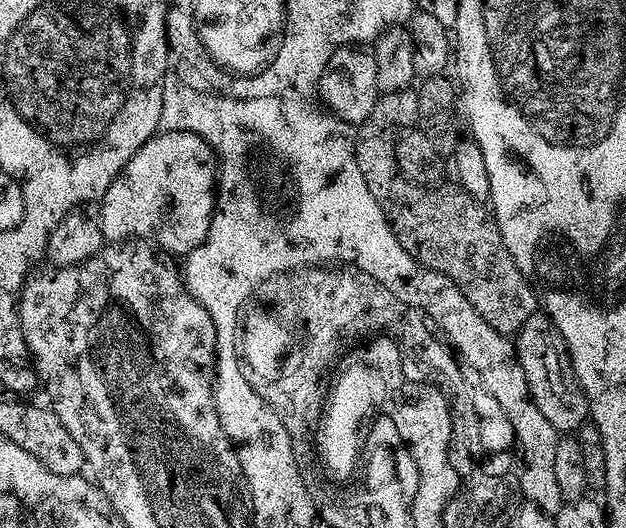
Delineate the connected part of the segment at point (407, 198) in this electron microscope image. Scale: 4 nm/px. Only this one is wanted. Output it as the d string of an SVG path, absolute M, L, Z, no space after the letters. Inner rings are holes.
M414 89L405 91L387 91L379 94L376 105L372 105L372 113L363 123L357 124L354 137L356 149L356 165L360 165L360 173L364 181L368 181L368 189L372 189L372 197L376 197L376 205L384 213L392 233L396 233L396 241L408 249L408 253L417 263L433 271L444 273L468 297L468 305L496 329L496 333L513 337L519 329L539 310L540 295L534 292L529 283L527 272L522 271L512 261L512 253L504 249L504 237L500 237L498 222L495 221L491 208L485 202L473 199L463 187L439 185L436 187L421 187L408 181L400 173L396 165L396 141L403 131L413 128L418 122L420 101L418 92Z

